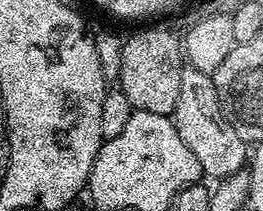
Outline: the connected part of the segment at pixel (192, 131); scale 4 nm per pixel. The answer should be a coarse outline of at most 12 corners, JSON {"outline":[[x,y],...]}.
{"outline":[[185,66],[171,119],[202,173],[220,182],[247,164],[247,144],[212,75]]}

